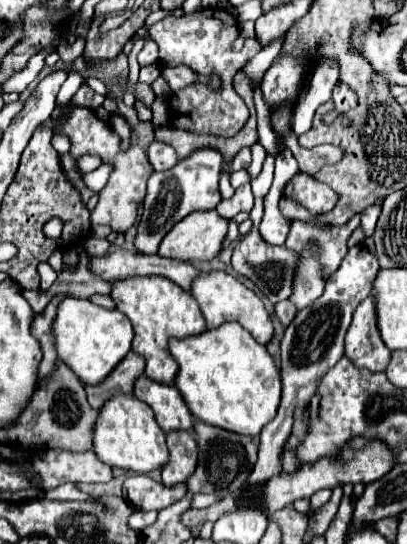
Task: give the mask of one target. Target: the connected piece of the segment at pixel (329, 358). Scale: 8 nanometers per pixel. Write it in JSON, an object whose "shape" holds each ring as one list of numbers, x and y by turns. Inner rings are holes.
{"shape":[[366,245,350,247,348,255,340,263,340,267,326,281,326,289,324,289,322,297,318,297,306,309,298,311,294,321,288,325,288,329,282,337,282,343,280,343,282,401,280,401,276,417,260,433,260,455,258,455,256,467,252,471,252,479,248,481,248,485,244,485,244,489,252,491,252,493,248,493,248,497,256,493,256,487,262,481,266,481,272,475,278,475,282,471,280,453,282,453,282,447,292,429,292,413,296,407,309,404,320,385,320,379,344,355,344,335,352,323,352,313,372,293,372,279,376,277,378,269,380,269,378,259,374,253,370,253,366,249]]}

